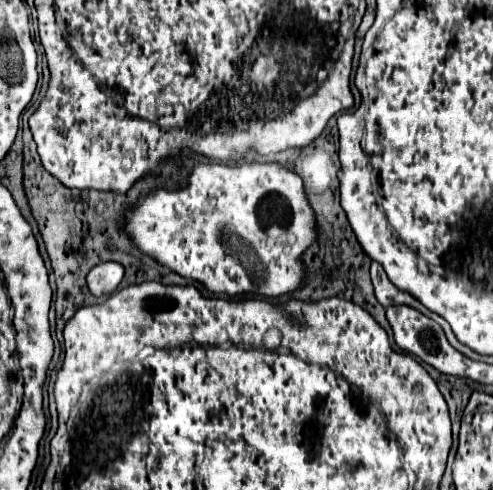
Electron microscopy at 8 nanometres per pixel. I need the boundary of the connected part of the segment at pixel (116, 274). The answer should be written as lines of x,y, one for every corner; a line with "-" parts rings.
104,262
90,270
88,288
94,296
108,296
124,278
124,266
118,262

